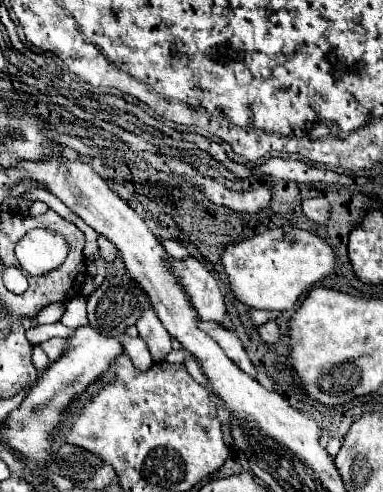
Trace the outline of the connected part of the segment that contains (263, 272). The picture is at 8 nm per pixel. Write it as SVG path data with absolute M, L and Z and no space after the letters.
M295 226L267 230L255 238L227 246L223 252L223 266L235 296L249 308L277 312L291 310L309 286L331 276L335 260L333 248L323 238Z

